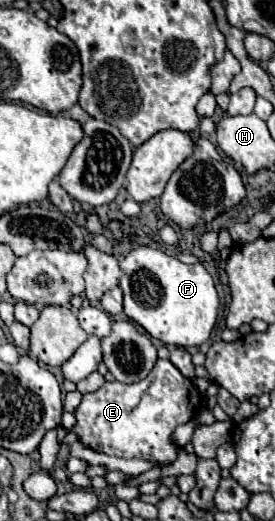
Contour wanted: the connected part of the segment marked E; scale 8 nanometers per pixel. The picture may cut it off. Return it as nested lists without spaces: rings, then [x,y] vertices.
[[[158,360],[148,378],[138,384],[106,382],[100,390],[84,394],[82,404],[74,412],[76,424],[72,434],[96,452],[120,458],[142,458],[156,466],[170,466],[180,452],[180,446],[172,440],[172,432],[196,414],[190,390],[192,382],[186,380],[170,360]]]

